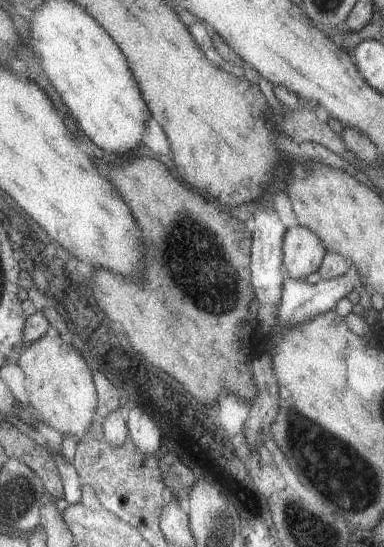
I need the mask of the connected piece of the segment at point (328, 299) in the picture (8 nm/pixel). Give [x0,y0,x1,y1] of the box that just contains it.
[276,268,364,329]

